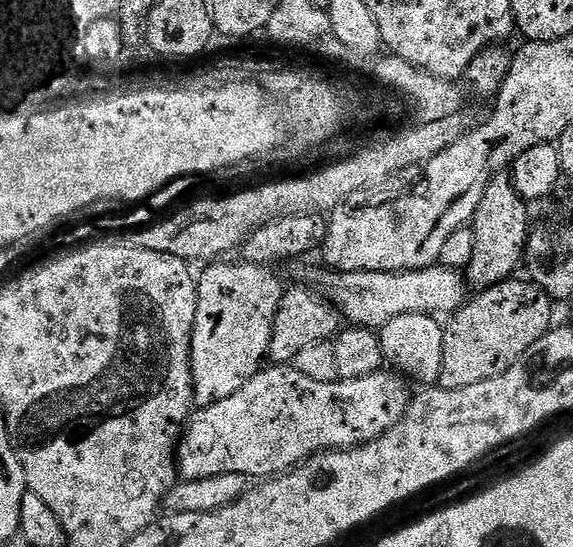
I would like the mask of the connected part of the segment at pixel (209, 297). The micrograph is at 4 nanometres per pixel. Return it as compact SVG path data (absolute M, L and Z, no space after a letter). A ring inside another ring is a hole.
M226 261L211 262L207 266L210 268L197 280L198 308L192 329L190 364L194 382L194 402L199 408L211 407L232 397L232 393L240 393L240 389L244 389L244 385L248 385L248 381L252 381L252 377L263 370L270 353L276 313L280 309L284 294L282 279L274 272L277 270L273 266L261 267L245 261L222 262Z

